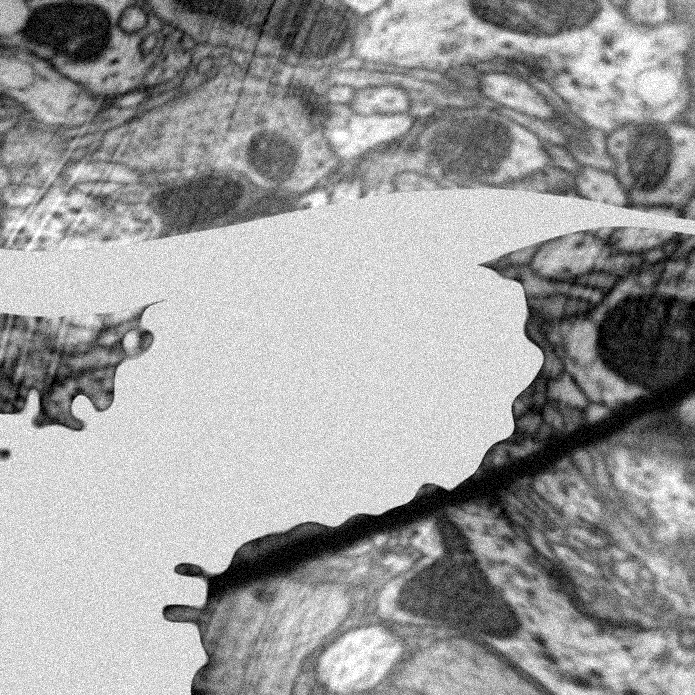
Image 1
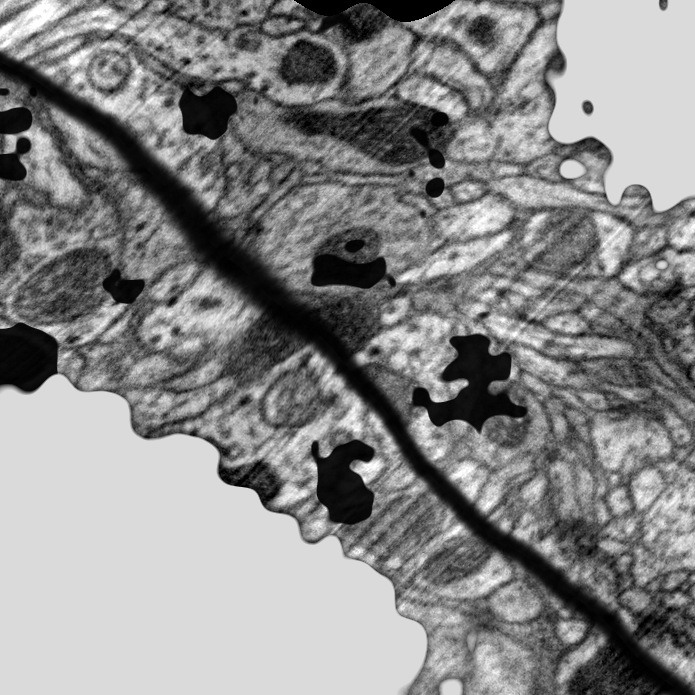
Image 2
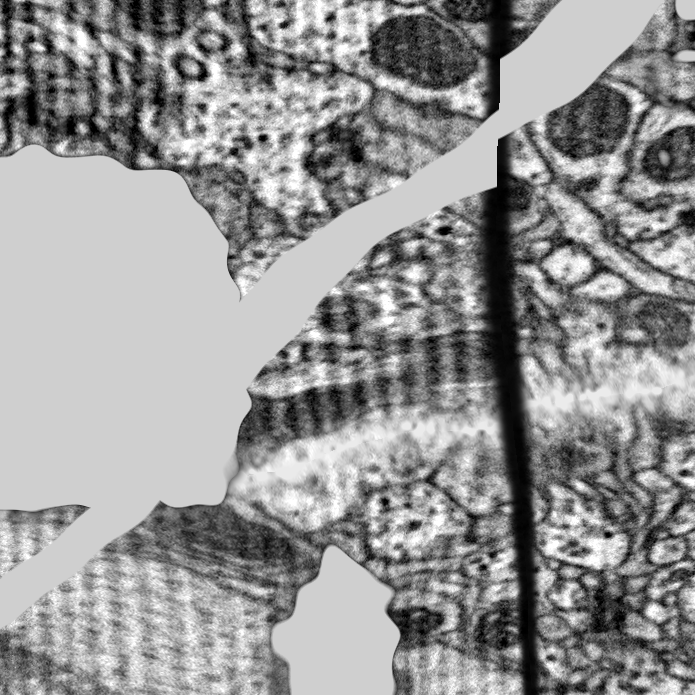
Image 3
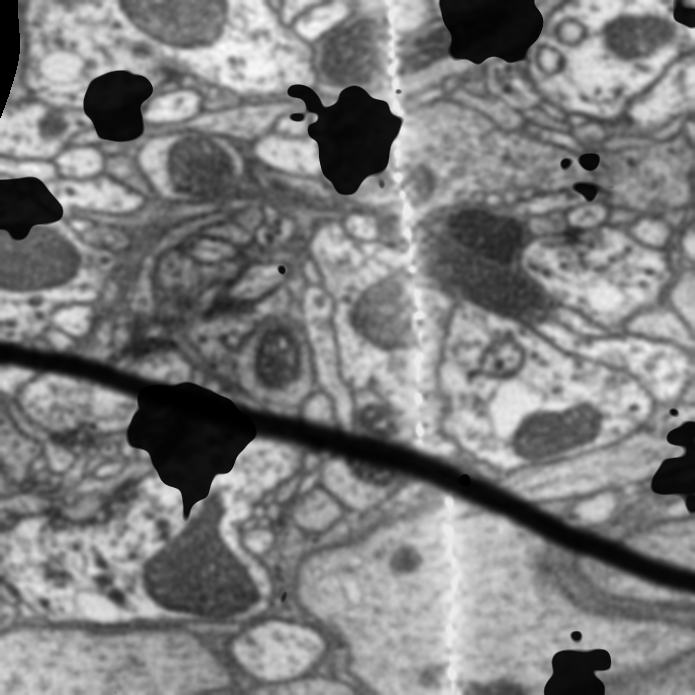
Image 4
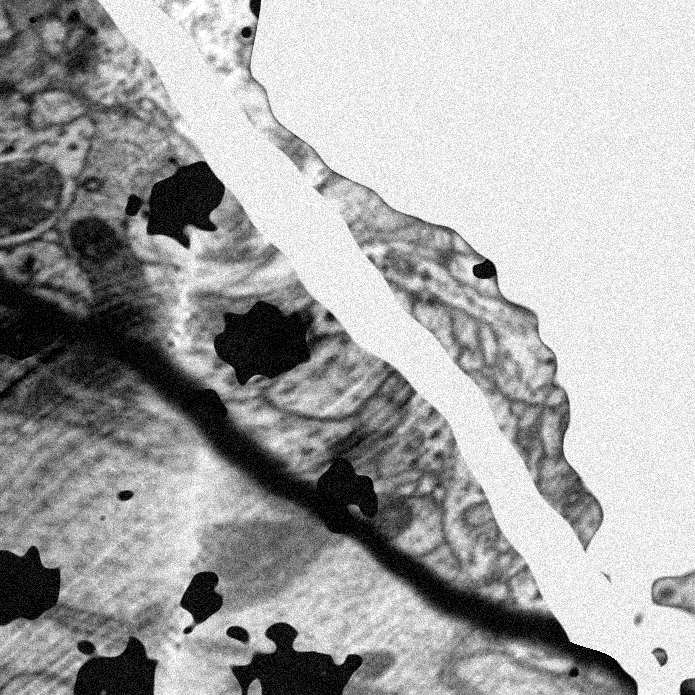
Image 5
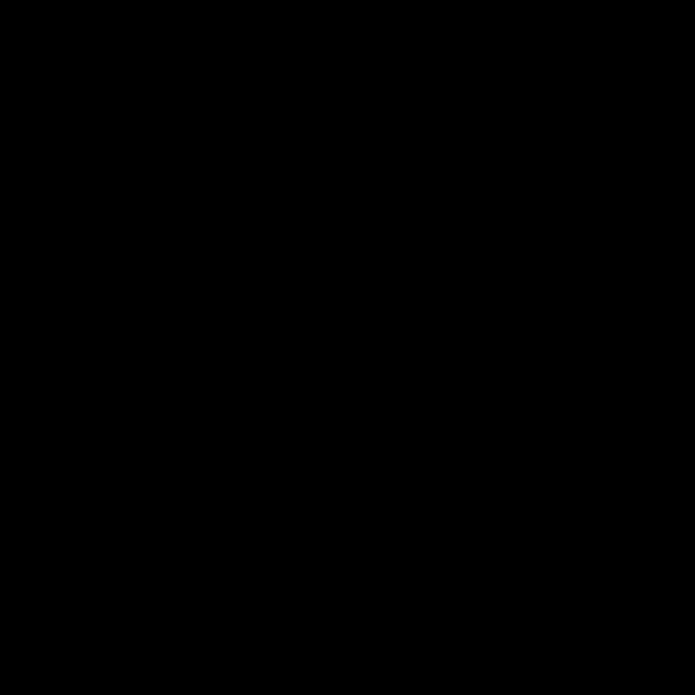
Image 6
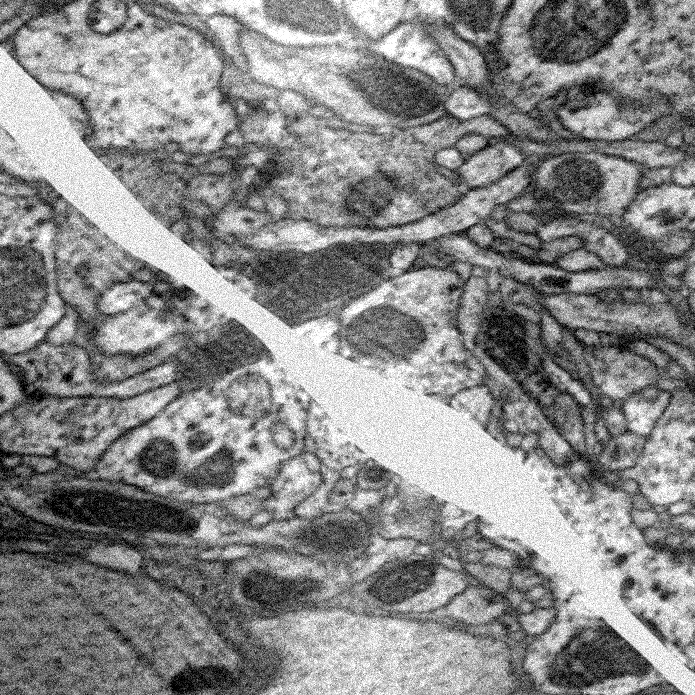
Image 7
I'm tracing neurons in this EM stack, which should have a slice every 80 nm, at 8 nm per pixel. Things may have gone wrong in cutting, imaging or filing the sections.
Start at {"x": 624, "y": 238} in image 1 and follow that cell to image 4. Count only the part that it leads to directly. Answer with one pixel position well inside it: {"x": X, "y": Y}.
{"x": 37, "y": 171}

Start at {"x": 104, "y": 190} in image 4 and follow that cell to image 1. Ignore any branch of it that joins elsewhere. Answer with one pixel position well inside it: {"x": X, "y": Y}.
{"x": 568, "y": 253}

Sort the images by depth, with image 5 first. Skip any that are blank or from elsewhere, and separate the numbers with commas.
5, 3, 7, 2, 4, 1

